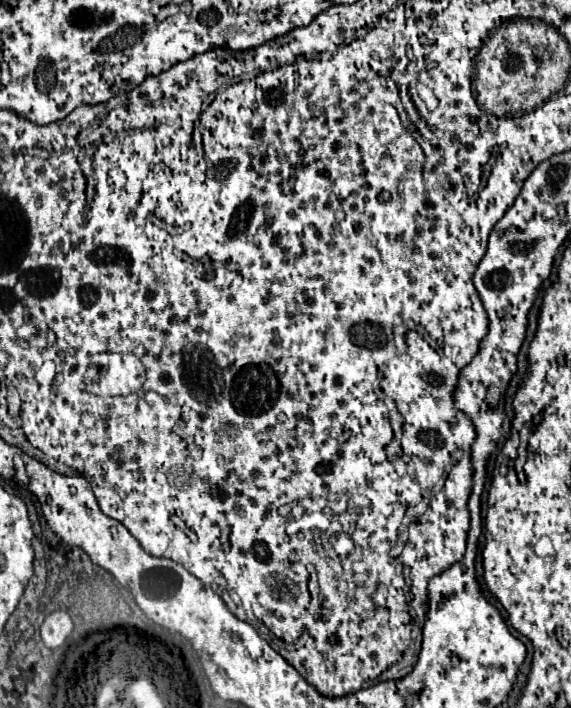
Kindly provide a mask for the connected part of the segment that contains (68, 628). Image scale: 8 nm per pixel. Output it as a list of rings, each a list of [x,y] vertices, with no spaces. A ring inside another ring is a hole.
[[[56,610],[52,614],[46,616],[46,620],[42,622],[40,626],[40,636],[42,636],[42,642],[48,646],[48,648],[58,648],[64,644],[64,640],[70,636],[74,624],[72,624],[72,618],[64,612],[64,610]]]

